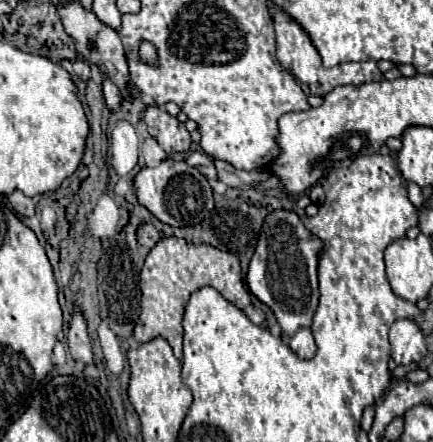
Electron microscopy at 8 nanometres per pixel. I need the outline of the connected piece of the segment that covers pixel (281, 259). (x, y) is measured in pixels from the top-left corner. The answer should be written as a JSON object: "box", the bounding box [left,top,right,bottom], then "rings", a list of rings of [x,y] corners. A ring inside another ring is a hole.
{"box":[245,210,323,336],"rings":[[[273,210],[271,214],[265,216],[255,254],[249,262],[245,282],[251,294],[257,296],[263,304],[267,304],[273,310],[285,336],[293,336],[299,328],[311,328],[311,320],[319,300],[317,264],[321,252],[323,252],[323,240],[313,236],[303,226],[301,218],[295,212]]]}

